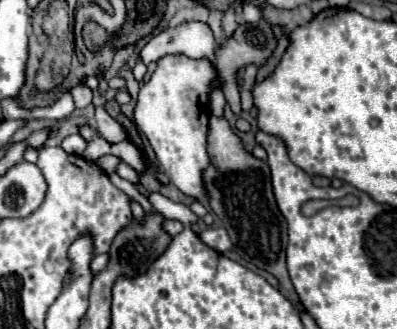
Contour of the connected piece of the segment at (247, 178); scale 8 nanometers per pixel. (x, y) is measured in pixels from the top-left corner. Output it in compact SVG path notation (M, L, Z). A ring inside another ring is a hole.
M214 115L210 117L206 151L210 163L202 171L202 181L210 209L218 215L218 219L226 227L234 243L234 249L246 261L272 273L280 281L282 293L300 309L298 295L286 271L286 243L288 243L286 219L282 217L274 201L268 163L264 159L256 159L250 151L244 149L242 139L232 131L226 117L214 117Z

